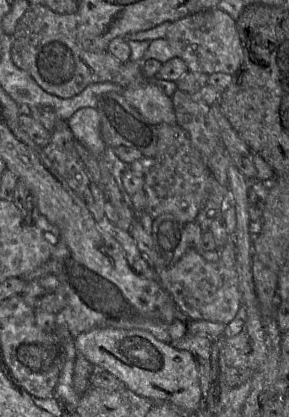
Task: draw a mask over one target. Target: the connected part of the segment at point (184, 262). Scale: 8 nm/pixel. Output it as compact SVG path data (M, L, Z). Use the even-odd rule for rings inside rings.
M135 217L130 234L133 236L139 251L158 273L160 284L167 291L176 306L193 320L207 320L228 324L236 316L241 306L239 277L234 267L226 267L220 260L209 262L196 249L189 249L175 264L165 266L157 253L151 234L149 234Z

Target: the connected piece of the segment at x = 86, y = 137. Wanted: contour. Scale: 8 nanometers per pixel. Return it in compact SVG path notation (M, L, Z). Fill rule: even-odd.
M80 108L67 122L75 139L95 158L103 155L107 145L100 134L100 116L96 108Z

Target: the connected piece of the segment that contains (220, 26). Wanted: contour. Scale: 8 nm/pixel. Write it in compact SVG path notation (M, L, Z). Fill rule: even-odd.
M211 8L187 15L171 23L165 39L187 65L189 71L226 73L233 75L243 62L243 48L236 28L236 21L219 8Z

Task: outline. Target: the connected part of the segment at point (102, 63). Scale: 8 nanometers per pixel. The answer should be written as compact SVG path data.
M30 4L17 23L11 57L43 90L60 98L70 98L94 82L111 82L122 65L108 51L86 51L79 45L75 14L59 14L43 4Z

